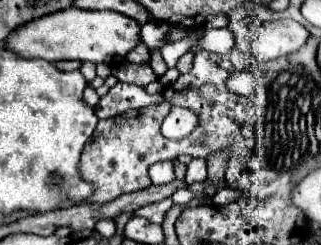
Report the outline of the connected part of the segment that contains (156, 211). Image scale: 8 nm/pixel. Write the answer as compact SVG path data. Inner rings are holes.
M163 199L163 201L155 203L155 205L147 205L147 207L137 209L137 211L135 211L135 215L145 217L145 219L149 219L151 223L163 223L165 213L171 209L171 205L173 205L173 201L171 201L171 199Z

